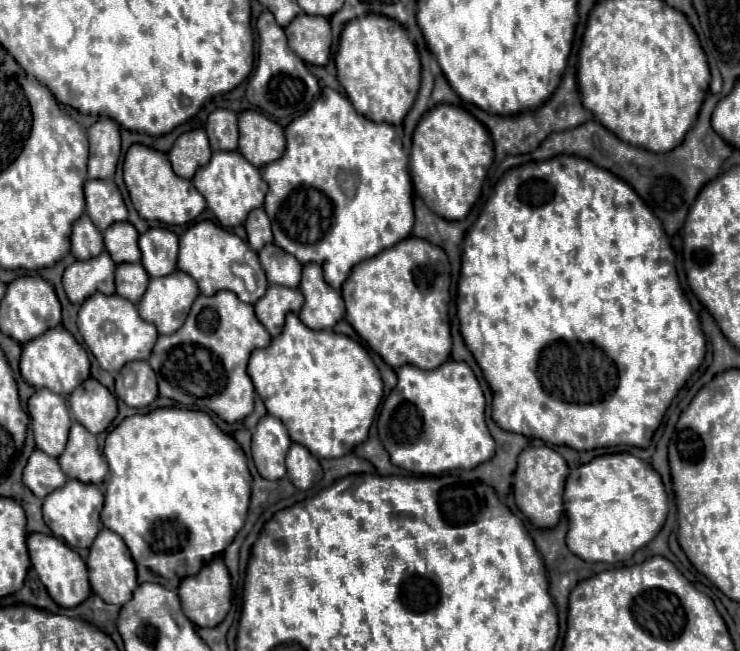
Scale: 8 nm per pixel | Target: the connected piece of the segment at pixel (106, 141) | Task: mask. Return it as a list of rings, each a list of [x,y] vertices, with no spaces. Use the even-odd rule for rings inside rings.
[[[101,117],[87,129],[87,135],[91,143],[89,179],[111,179],[121,155],[119,125],[109,117]]]

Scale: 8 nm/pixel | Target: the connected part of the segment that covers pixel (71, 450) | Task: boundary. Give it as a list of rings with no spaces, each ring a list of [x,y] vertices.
[[[73,423],[67,447],[59,457],[59,465],[69,479],[93,485],[101,485],[109,473],[105,457],[97,445],[97,437],[85,431],[81,423]]]

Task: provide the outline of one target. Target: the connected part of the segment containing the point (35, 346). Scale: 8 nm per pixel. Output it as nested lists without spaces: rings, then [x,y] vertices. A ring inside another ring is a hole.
[[[53,327],[41,335],[41,339],[33,339],[33,343],[23,345],[21,355],[21,375],[33,387],[45,387],[57,395],[69,395],[75,387],[89,379],[89,357],[87,351],[77,343],[77,339],[63,327]]]

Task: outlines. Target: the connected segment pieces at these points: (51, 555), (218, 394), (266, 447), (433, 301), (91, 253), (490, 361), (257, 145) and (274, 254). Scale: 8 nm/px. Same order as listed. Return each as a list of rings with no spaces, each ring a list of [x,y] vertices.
[[[31,533],[27,537],[27,547],[29,547],[31,563],[33,563],[39,579],[41,579],[41,583],[47,587],[49,595],[53,597],[53,601],[57,605],[73,609],[73,607],[81,605],[91,595],[91,585],[89,585],[89,577],[87,577],[87,565],[73,549],[67,547],[65,541],[53,537],[53,535]]]
[[[219,291],[215,297],[199,295],[183,327],[173,335],[161,335],[157,339],[149,365],[157,373],[159,393],[163,397],[187,409],[213,411],[227,423],[239,423],[255,405],[255,387],[247,375],[249,357],[257,347],[267,347],[269,343],[271,335],[257,321],[253,305],[239,301],[231,291]]]
[[[273,415],[261,417],[251,443],[253,463],[261,477],[265,479],[285,477],[285,455],[289,445],[291,439],[285,431],[285,425]]]
[[[407,237],[401,243],[381,251],[379,255],[359,263],[349,279],[345,281],[341,293],[345,299],[345,319],[353,325],[361,339],[383,357],[387,365],[393,369],[403,365],[415,365],[419,369],[437,369],[441,363],[449,359],[451,353],[451,327],[447,315],[449,303],[449,261],[441,247],[431,245],[425,239]]]
[[[81,215],[73,223],[73,235],[71,235],[71,253],[77,259],[91,259],[97,257],[103,251],[103,235],[97,231],[97,227],[91,223],[89,215]]]
[[[557,155],[547,161],[529,161],[509,169],[497,183],[493,197],[487,201],[479,219],[465,237],[457,289],[461,335],[491,385],[495,423],[505,431],[521,433],[531,439],[543,439],[553,445],[565,445],[575,451],[593,451],[615,445],[649,447],[653,433],[661,425],[673,397],[699,369],[705,357],[705,337],[699,317],[679,287],[673,259],[671,243],[661,221],[645,207],[643,199],[625,181],[617,179],[607,169],[575,155]]]
[[[257,111],[239,115],[239,153],[255,167],[265,167],[285,153],[283,127]]]
[[[265,245],[259,251],[259,259],[271,285],[299,287],[303,265],[297,261],[297,257],[281,251],[277,245]]]

